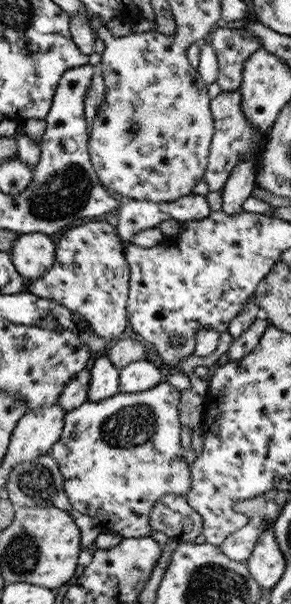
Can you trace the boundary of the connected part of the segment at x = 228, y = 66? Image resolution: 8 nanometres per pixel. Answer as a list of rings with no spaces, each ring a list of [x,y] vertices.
[[[234,25],[216,26],[206,42],[216,55],[217,77],[214,81],[221,92],[239,90],[244,61],[261,48],[255,35]]]

